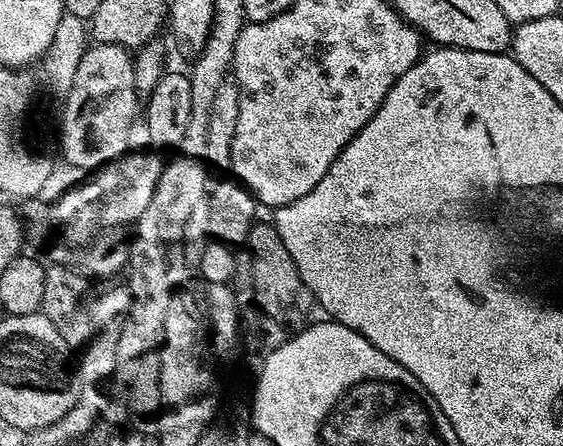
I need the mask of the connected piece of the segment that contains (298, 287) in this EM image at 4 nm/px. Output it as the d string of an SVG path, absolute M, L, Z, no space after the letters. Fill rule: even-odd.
M255 223L236 255L238 265L232 281L232 291L234 302L238 306L241 339L248 339L252 326L276 326L282 334L280 342L284 342L284 338L291 339L298 335L307 327L311 319L310 307L313 309L316 301L308 286L304 286L304 278L300 278L300 270L296 270L296 262L292 262L292 254L288 254L273 223Z

